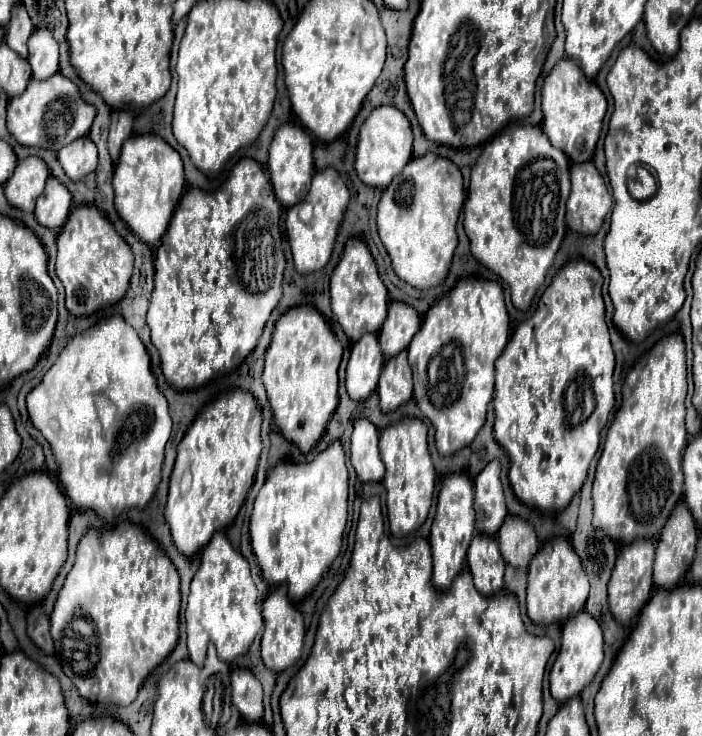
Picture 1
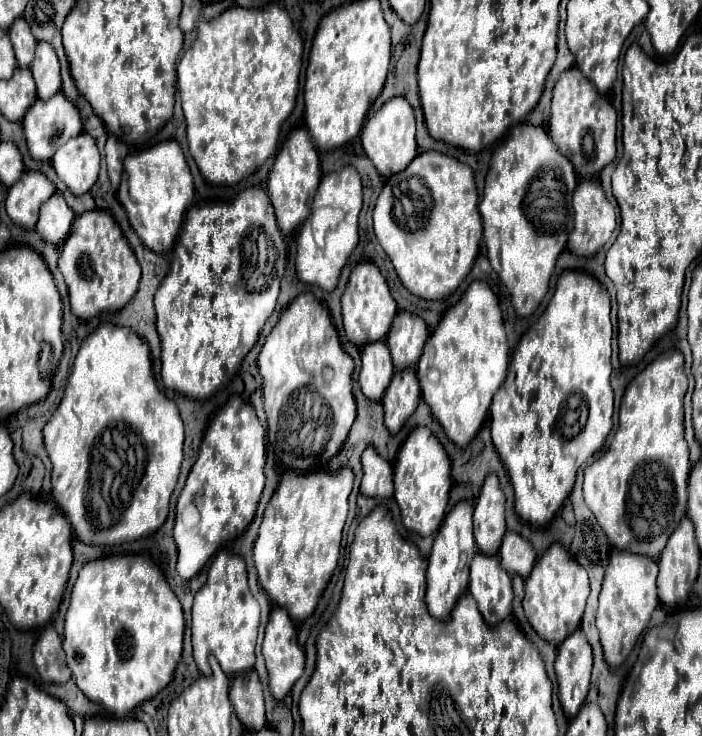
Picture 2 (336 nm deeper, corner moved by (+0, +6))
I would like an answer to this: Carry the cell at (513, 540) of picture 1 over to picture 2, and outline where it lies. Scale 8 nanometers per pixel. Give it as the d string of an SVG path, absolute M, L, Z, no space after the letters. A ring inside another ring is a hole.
M506 531L504 543L502 543L498 555L500 555L502 567L510 575L520 575L522 579L526 579L530 575L534 561L536 561L536 553L534 553L532 545L526 539L522 539L518 533L512 533L512 531Z

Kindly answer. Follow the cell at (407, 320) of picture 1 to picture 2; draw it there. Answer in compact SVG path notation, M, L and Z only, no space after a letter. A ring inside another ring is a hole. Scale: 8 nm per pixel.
M398 313L386 337L386 345L392 353L394 367L398 371L414 367L420 361L426 339L428 339L428 327L420 317L410 313Z

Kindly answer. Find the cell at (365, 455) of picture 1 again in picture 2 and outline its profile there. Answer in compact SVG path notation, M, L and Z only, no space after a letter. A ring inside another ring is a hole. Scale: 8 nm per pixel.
M368 447L362 453L362 467L364 467L364 477L360 493L364 497L380 497L380 499L394 497L394 487L392 487L394 469L372 447Z

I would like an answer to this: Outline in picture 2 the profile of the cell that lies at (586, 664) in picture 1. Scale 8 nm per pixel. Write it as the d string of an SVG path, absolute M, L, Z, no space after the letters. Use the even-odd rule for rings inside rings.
M576 629L562 645L558 645L556 677L558 697L568 717L574 717L586 701L592 675L592 647L584 633Z

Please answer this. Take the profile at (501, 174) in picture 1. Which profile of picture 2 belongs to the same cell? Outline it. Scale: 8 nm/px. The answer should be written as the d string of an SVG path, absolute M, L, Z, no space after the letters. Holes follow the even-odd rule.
M516 125L496 147L486 175L480 215L484 243L494 271L506 285L518 317L532 315L548 293L550 275L572 231L572 195L576 173L560 155L550 135L534 125Z

